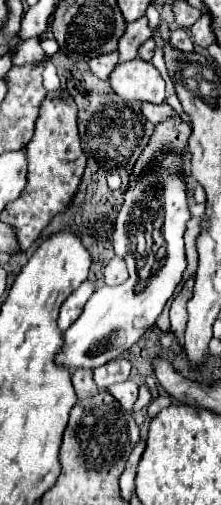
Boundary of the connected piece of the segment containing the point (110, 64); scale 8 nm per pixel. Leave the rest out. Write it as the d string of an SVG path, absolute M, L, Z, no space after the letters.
M111 52L111 54L105 54L105 56L97 56L93 60L89 60L89 68L91 72L101 78L101 80L107 80L109 78L109 72L115 68L117 64L117 58L119 54L117 52Z

